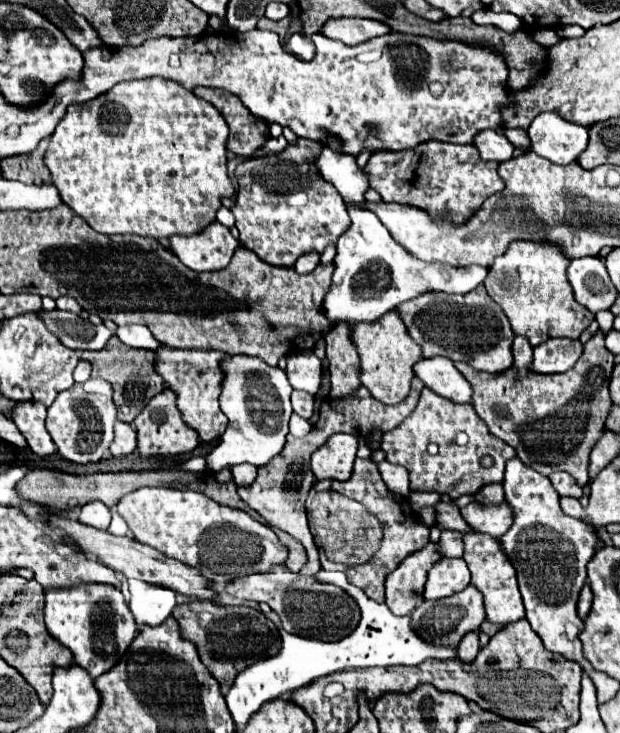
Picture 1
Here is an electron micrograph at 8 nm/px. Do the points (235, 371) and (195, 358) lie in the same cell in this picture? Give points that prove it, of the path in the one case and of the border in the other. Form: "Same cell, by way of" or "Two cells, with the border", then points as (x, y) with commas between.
Two cells, with the border (219, 440), (226, 430), (229, 421), (226, 415), (222, 413), (219, 404), (225, 379), (224, 368), (221, 364), (229, 356)

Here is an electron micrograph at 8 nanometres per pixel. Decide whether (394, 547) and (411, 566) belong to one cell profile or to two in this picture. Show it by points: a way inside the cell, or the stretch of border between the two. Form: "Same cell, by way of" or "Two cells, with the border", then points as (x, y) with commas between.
Two cells, with the border (385, 602), (385, 582), (388, 575), (406, 557), (421, 551), (430, 542)

